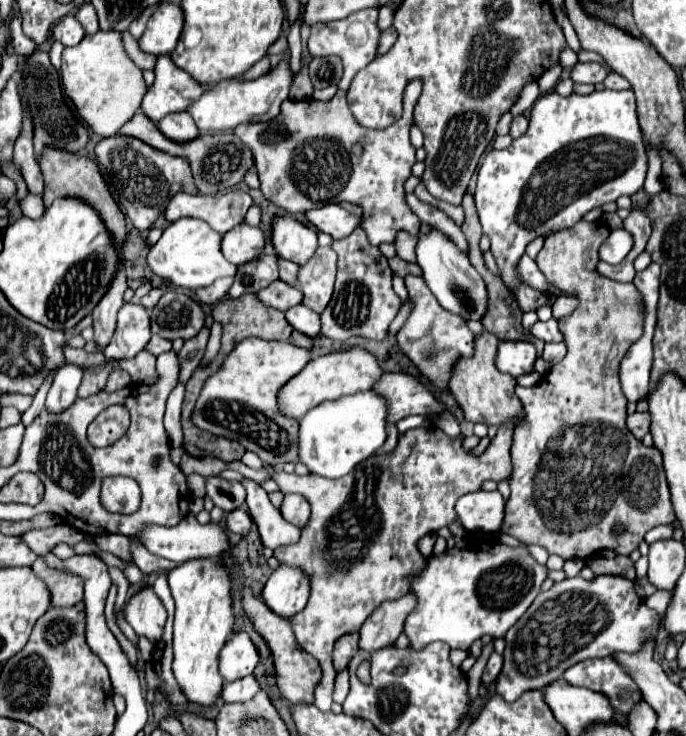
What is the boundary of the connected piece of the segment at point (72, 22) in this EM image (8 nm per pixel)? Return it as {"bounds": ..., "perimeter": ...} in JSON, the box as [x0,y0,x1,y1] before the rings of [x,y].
{"bounds":[50,14,84,46],"perimeter":[[[68,14],[54,24],[50,36],[52,40],[62,42],[64,46],[76,46],[84,38],[84,30],[80,28],[80,22],[72,14]]]}

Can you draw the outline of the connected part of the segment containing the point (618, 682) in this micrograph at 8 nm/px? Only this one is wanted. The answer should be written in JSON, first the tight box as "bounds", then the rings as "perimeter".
{"bounds":[564,656,642,714],"perimeter":[[[614,656],[574,664],[568,668],[568,672],[564,672],[564,680],[572,686],[584,686],[604,694],[620,714],[624,712],[624,704],[628,704],[628,700],[630,712],[642,700],[634,678],[614,660]]]}

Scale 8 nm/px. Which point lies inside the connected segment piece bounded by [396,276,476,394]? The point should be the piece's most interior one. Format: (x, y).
(435, 340)

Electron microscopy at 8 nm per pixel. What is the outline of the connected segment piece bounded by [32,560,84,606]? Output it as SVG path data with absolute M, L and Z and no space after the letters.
M36 560L32 564L32 570L48 586L50 596L52 596L52 606L74 606L74 604L82 602L84 584L80 584L80 580L76 580L74 576L64 576L62 572L52 572L42 560Z

